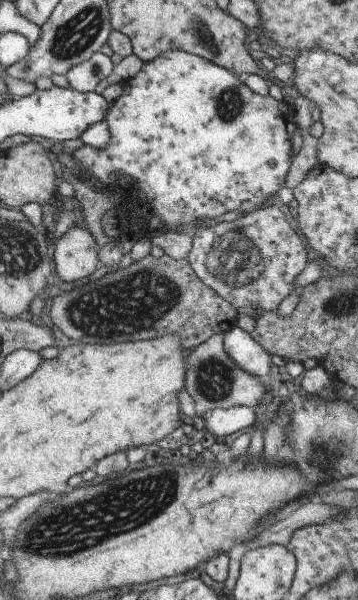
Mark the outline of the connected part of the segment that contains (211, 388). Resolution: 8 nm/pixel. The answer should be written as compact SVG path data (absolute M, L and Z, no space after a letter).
M216 334L199 345L187 357L186 391L194 399L197 418L212 408L235 408L240 405L255 408L270 390L266 378L257 378L236 365L225 348L225 334Z

